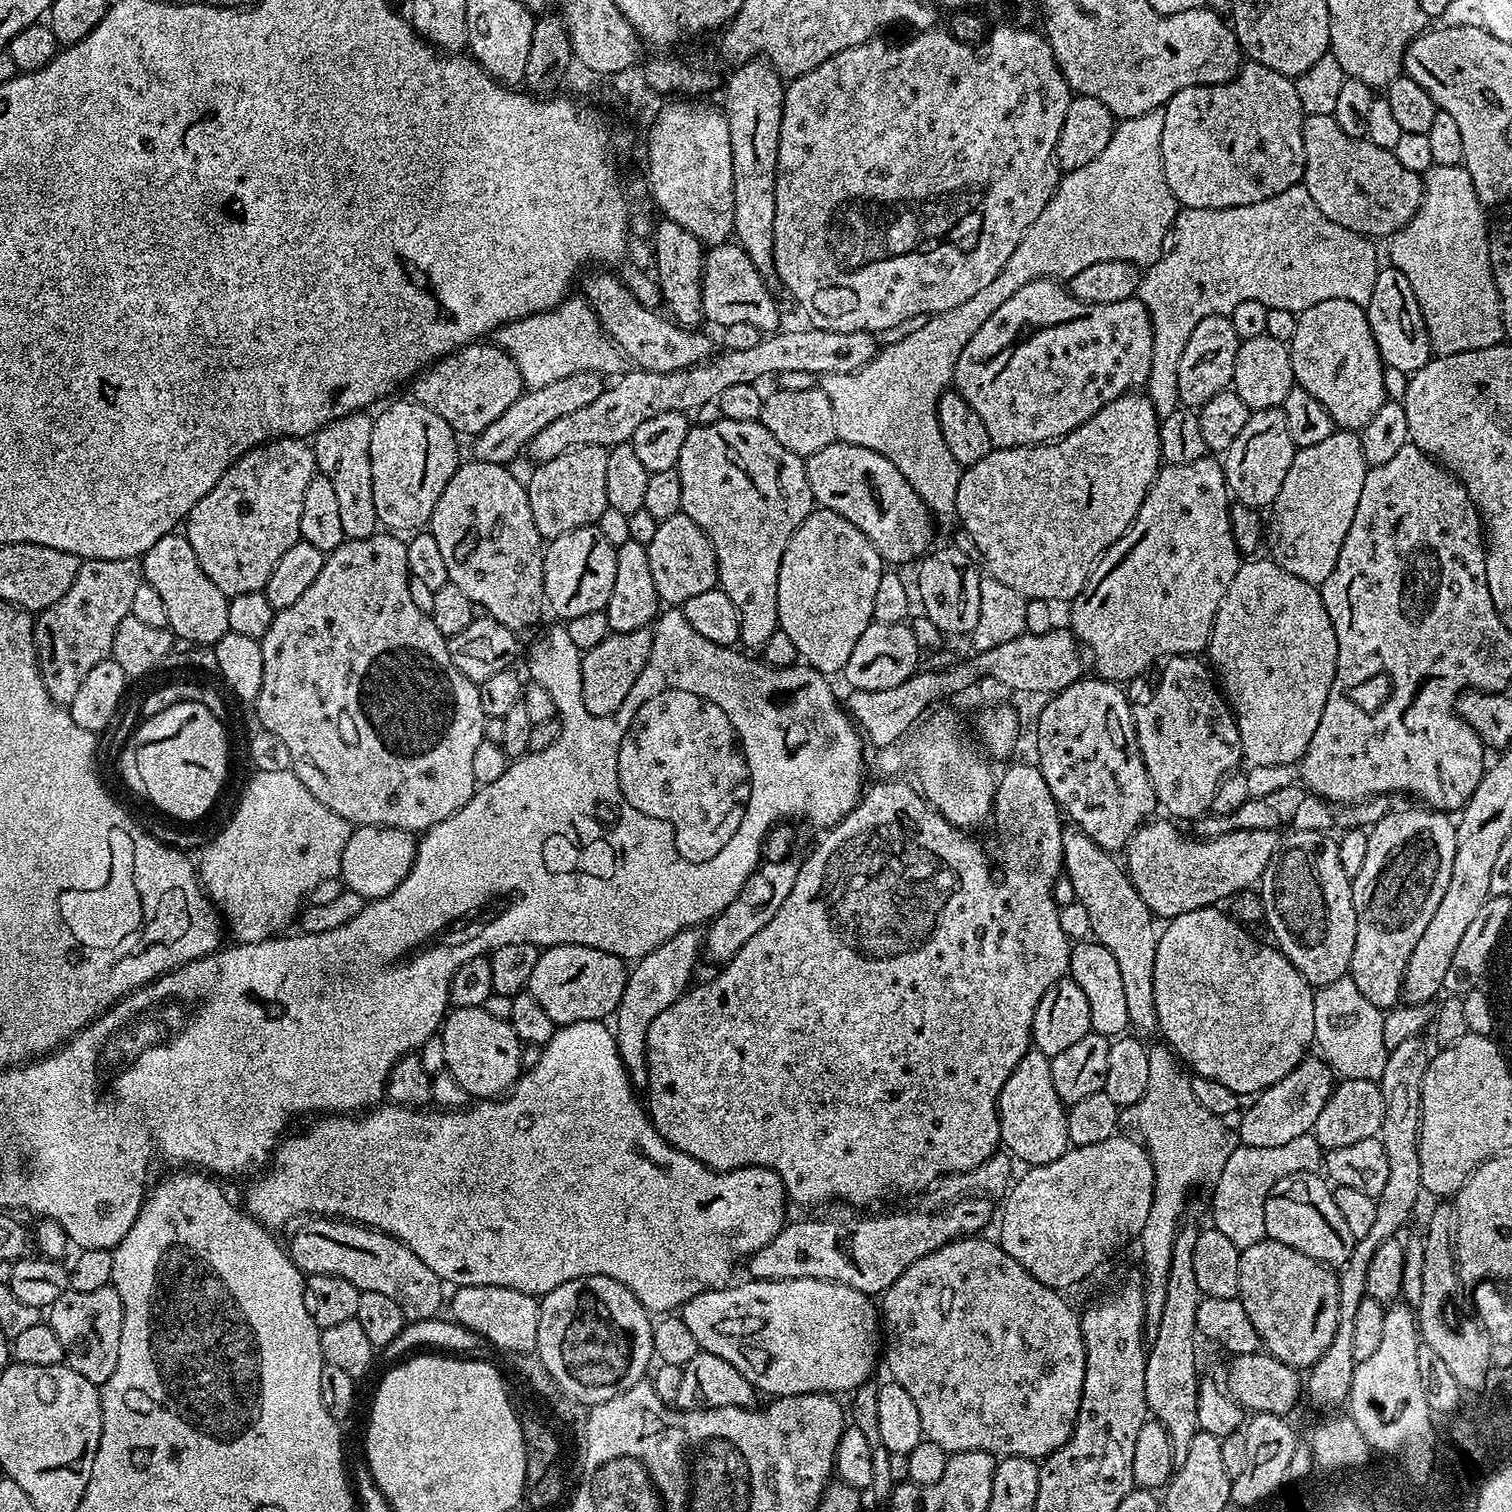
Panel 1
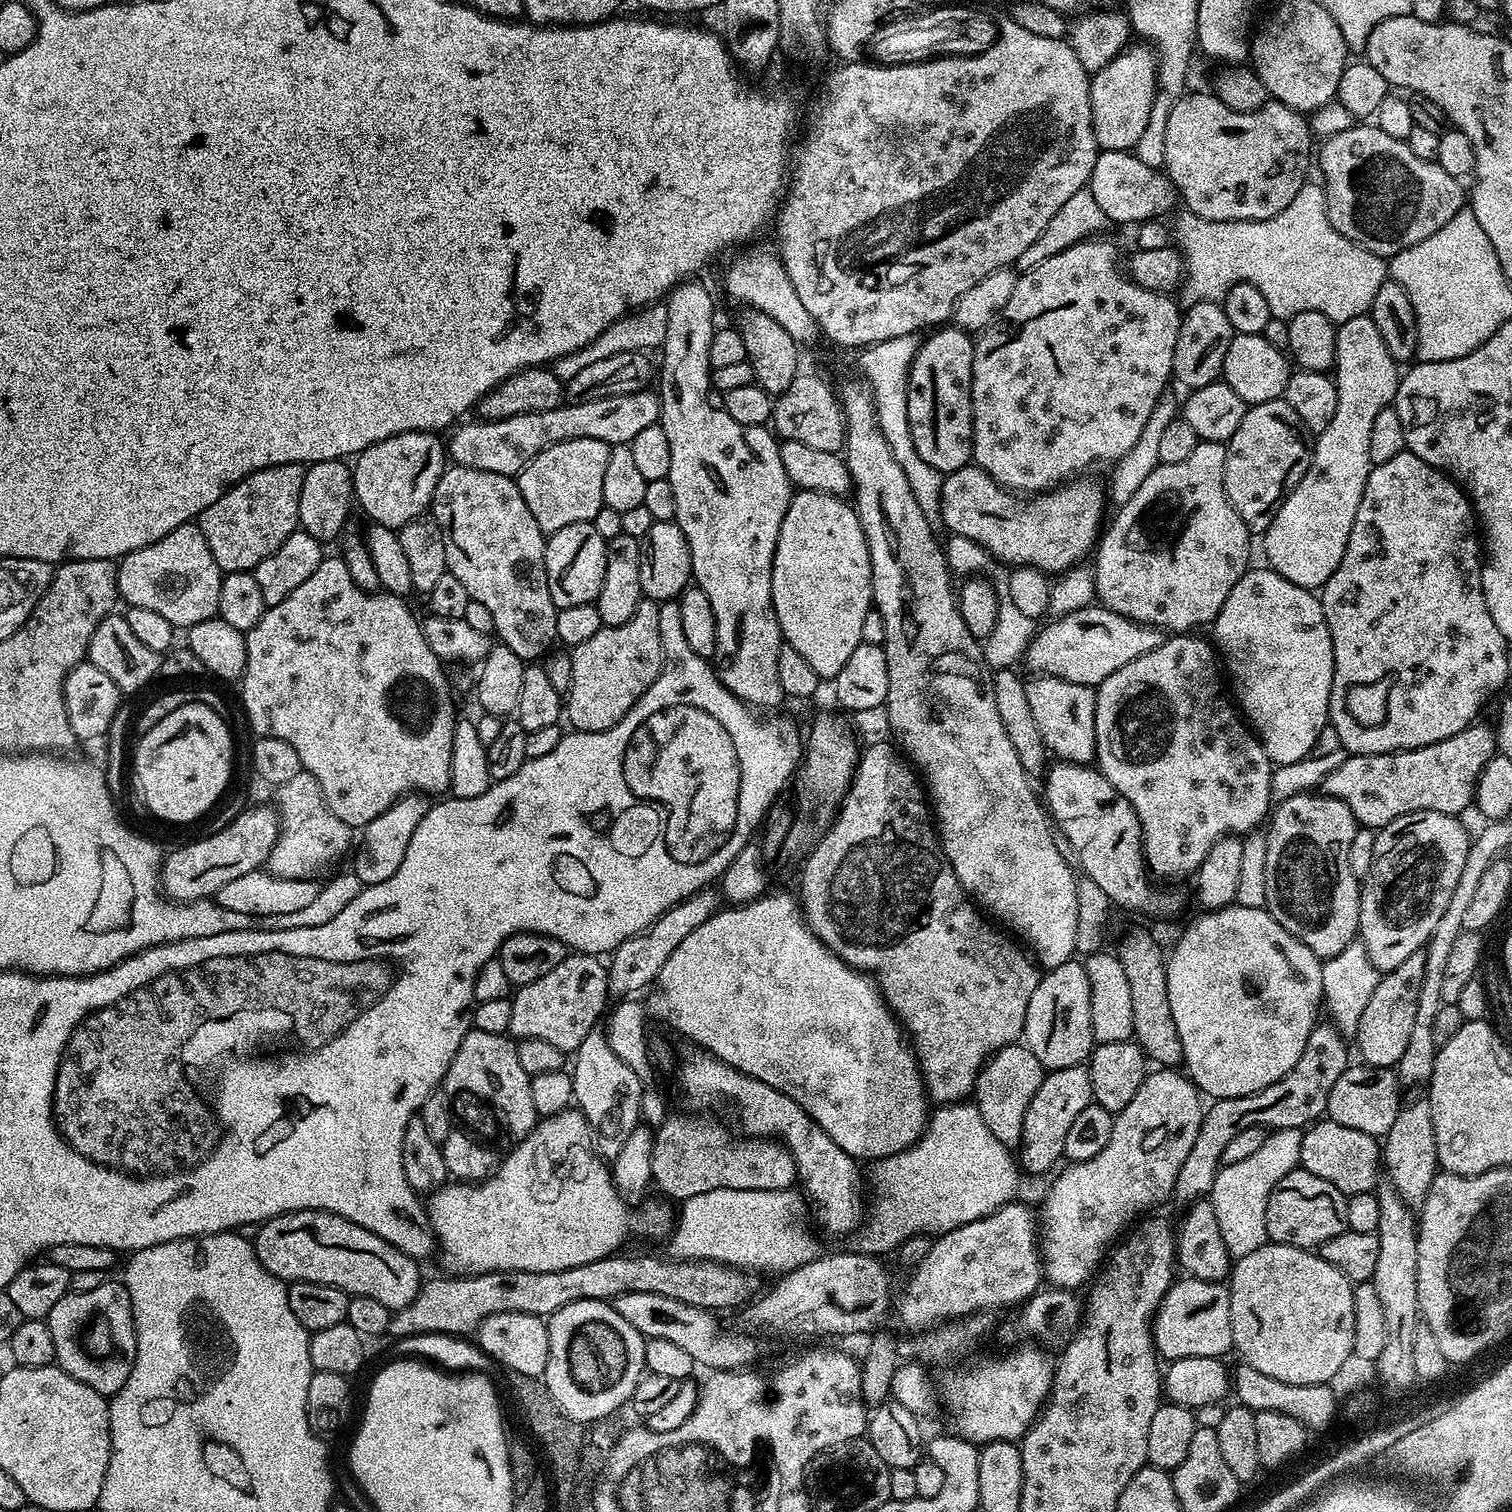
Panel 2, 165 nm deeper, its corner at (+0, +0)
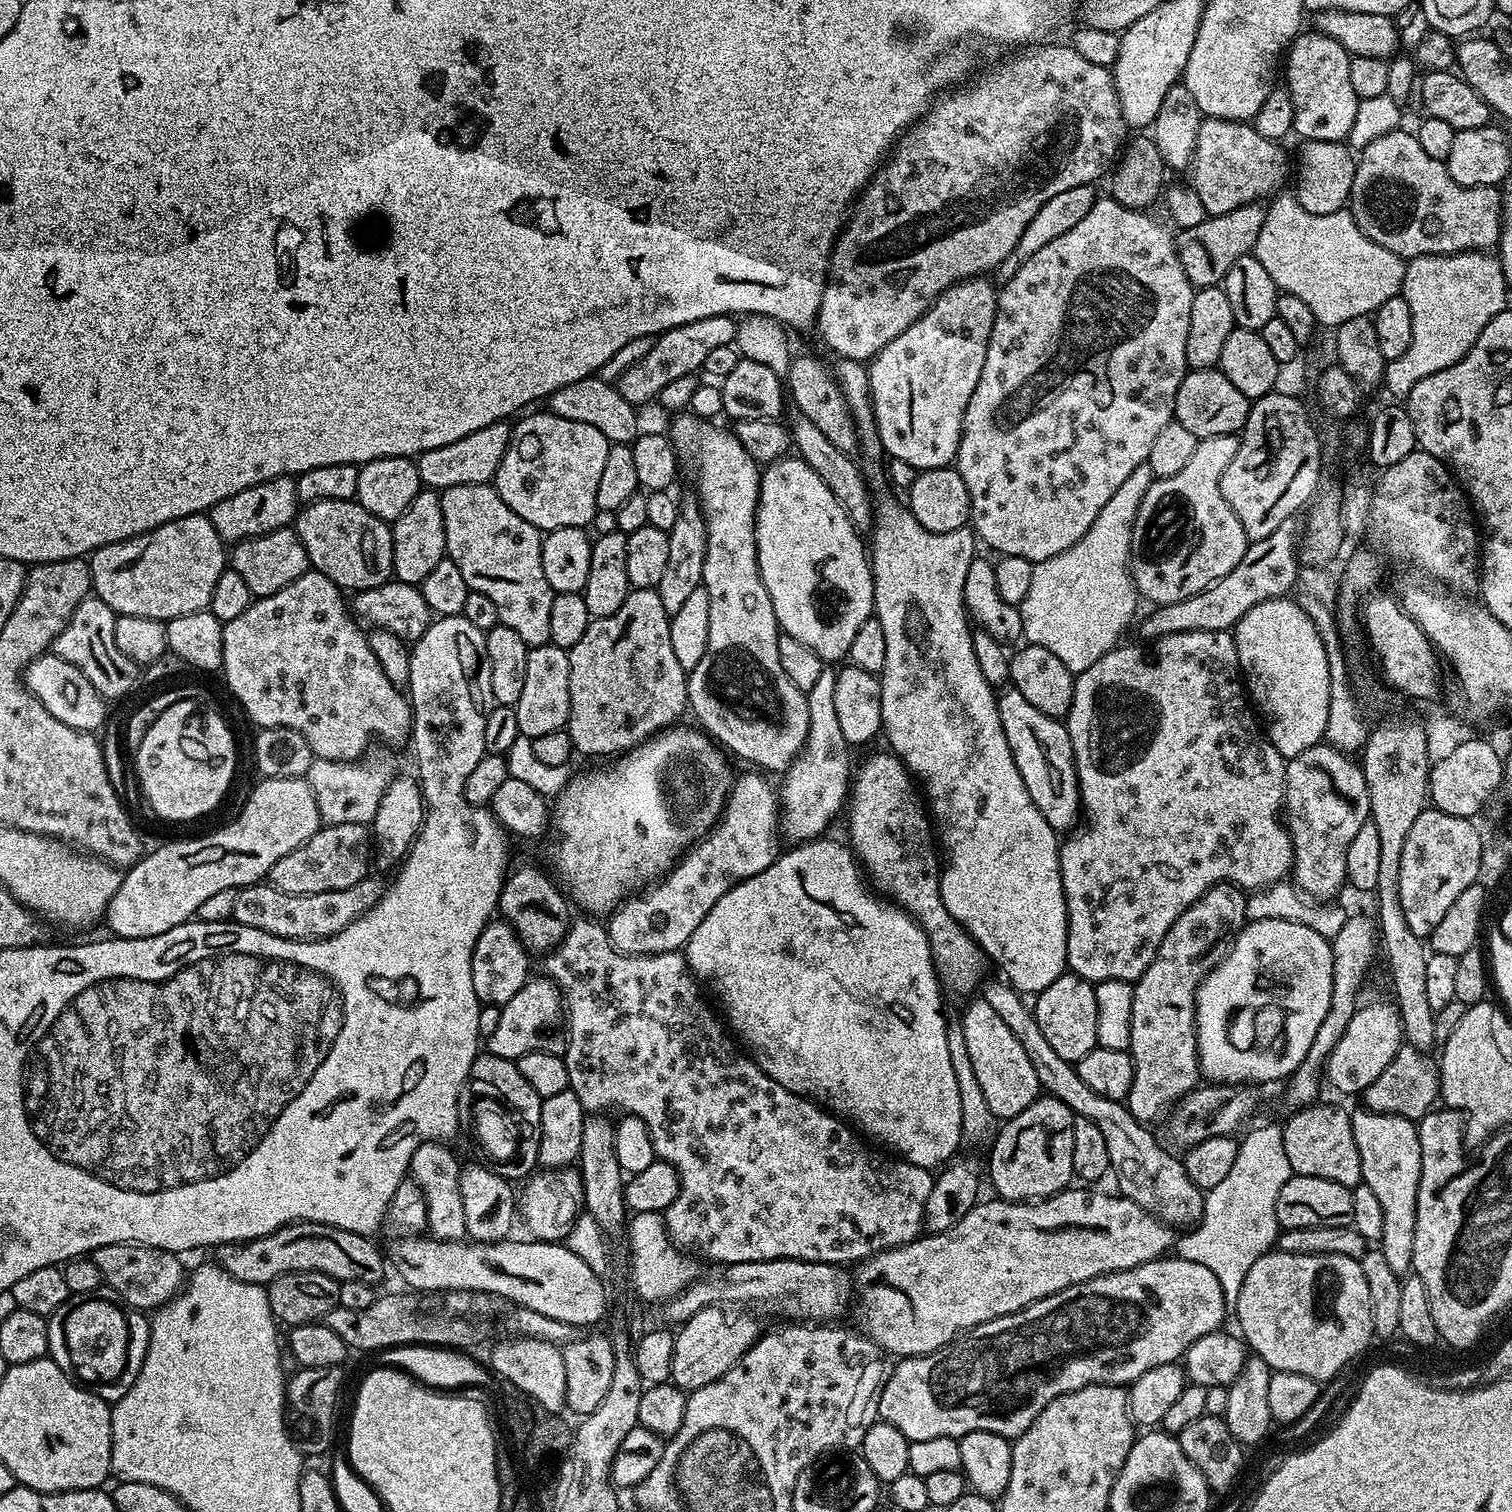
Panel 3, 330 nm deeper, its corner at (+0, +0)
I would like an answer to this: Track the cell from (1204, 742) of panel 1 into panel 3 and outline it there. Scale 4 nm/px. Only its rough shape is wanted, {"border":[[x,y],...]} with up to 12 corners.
{"border":[[1231,631],[1111,648],[1066,717],[1067,971],[1135,982],[1292,870]]}

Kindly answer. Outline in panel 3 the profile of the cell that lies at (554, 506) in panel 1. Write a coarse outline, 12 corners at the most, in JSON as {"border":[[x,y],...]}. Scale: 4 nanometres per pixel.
{"border":[[549,410],[511,425],[496,493],[541,533],[591,525],[610,447]]}

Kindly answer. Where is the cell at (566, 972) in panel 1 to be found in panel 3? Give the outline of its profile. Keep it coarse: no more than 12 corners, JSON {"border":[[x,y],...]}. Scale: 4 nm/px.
{"border":[[530,978],[501,1007],[486,1051],[563,1049],[562,997]]}

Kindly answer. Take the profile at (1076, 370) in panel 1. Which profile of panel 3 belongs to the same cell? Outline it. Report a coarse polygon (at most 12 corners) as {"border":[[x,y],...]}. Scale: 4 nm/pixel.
{"border":[[1097,199],[999,289],[954,467],[1070,550],[1173,423],[1194,289]]}

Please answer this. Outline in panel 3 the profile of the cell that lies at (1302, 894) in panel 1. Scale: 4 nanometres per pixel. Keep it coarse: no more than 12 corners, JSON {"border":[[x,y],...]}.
{"border":[[1327,742],[1285,763],[1291,879],[1339,894],[1370,820],[1361,765]]}

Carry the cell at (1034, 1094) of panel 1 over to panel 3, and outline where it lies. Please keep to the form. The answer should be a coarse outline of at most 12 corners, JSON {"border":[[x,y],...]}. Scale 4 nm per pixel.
{"border":[[990,1002],[959,1021],[997,1121],[1042,1095],[1038,1074]]}

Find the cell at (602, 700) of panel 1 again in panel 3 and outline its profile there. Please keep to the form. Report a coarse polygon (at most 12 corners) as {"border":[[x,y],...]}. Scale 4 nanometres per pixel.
{"border":[[655,588],[570,658],[566,730],[612,756],[671,728],[688,677]]}

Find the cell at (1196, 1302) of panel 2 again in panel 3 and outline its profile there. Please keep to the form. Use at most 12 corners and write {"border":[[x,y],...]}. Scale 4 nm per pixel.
{"border":[[1176,1254],[889,1371],[909,1442],[1022,1435],[1062,1394],[1177,1363],[1226,1311]]}

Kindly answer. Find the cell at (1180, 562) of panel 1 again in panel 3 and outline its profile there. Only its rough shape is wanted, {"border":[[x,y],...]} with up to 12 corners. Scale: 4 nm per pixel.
{"border":[[1239,435],[1153,479],[1132,531],[1149,605],[1225,578],[1249,546],[1220,493]]}

